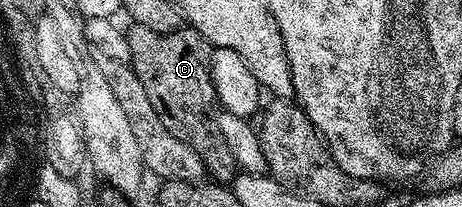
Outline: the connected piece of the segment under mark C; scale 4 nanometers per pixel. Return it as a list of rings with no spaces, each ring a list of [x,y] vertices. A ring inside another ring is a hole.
[[[135,24],[129,27],[126,33],[132,57],[131,68],[138,76],[142,88],[146,88],[146,96],[150,104],[154,104],[154,112],[158,112],[162,124],[166,124],[166,128],[170,128],[170,132],[174,132],[174,136],[178,136],[182,144],[198,152],[198,160],[202,160],[207,177],[213,183],[231,183],[238,173],[238,167],[234,156],[230,156],[230,148],[226,145],[226,140],[222,140],[222,132],[218,130],[217,111],[212,110],[212,106],[217,105],[216,89],[212,83],[213,47],[197,30],[191,28],[181,28],[169,34],[163,34],[162,32],[150,32],[150,28],[142,28]]]

